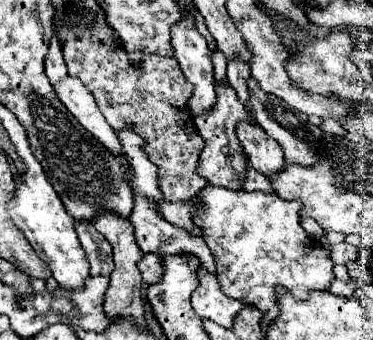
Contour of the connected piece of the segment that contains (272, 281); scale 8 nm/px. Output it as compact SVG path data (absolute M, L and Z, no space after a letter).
M207 186L199 192L201 206L193 210L195 222L203 226L203 238L209 244L209 250L213 252L217 260L217 278L221 284L221 290L225 296L241 300L243 304L251 304L259 308L263 314L275 316L279 310L277 306L277 288L283 286L291 296L297 300L307 300L309 292L325 292L329 290L333 282L333 262L329 252L321 245L311 242L311 238L305 234L305 230L299 224L299 212L301 204L287 202L279 198L277 194L265 194L265 192L233 192L227 188L215 188Z

